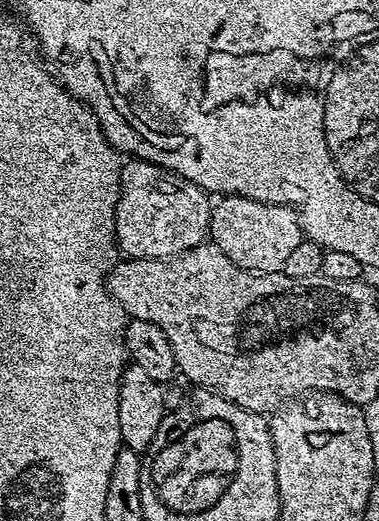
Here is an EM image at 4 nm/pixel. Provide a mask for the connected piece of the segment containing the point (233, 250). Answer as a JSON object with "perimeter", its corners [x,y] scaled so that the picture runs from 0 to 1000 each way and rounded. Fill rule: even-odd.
{"perimeter":[[[591,374],[570,403],[554,409],[554,455],[594,489],[628,512],[660,524],[734,524],[755,505],[765,482],[797,461],[786,417],[763,395],[707,393],[654,378]]]}

